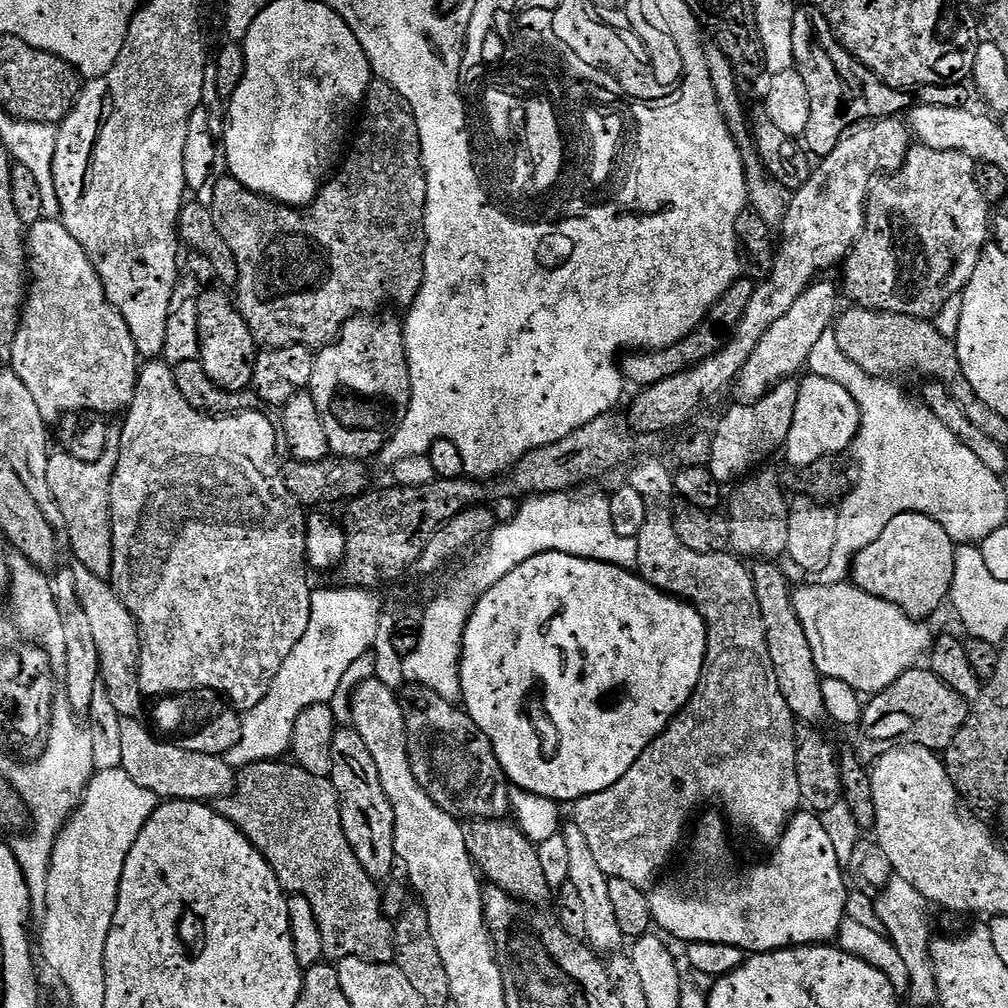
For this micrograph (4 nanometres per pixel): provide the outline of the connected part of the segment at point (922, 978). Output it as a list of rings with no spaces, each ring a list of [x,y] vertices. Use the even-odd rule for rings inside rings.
[[[894,878],[884,891],[875,897],[874,904],[876,904],[876,916],[880,919],[879,927],[896,947],[898,954],[902,954],[902,962],[906,962],[910,996],[920,1004],[935,1001],[937,999],[935,976],[928,960],[930,934],[928,934],[928,920],[924,917],[925,905],[920,895],[910,886],[910,882]]]

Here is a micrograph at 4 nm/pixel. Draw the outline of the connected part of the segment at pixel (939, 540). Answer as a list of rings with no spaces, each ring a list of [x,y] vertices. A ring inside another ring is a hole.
[[[917,512],[898,514],[886,522],[886,530],[870,546],[856,553],[851,561],[851,579],[866,594],[903,608],[905,615],[924,622],[949,599],[955,552],[954,543],[938,522]]]

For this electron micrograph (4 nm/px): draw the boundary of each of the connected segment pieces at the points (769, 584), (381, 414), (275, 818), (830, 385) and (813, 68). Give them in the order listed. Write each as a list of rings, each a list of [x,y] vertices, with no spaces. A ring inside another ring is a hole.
[[[775,563],[757,564],[760,565],[751,569],[751,575],[757,604],[760,607],[760,620],[764,624],[766,650],[769,652],[774,678],[777,679],[777,688],[797,721],[808,726],[819,725],[819,720],[828,716],[820,689],[822,677],[814,666],[810,644],[806,642],[806,634],[792,605],[792,592],[790,587],[788,588],[788,580],[772,565]]]
[[[353,316],[345,322],[339,336],[323,345],[314,356],[310,394],[324,423],[328,451],[336,458],[364,462],[367,456],[375,452],[377,455],[389,435],[396,399],[407,397],[410,391],[401,325],[378,317]]]
[[[263,760],[243,769],[239,773],[235,792],[223,801],[223,815],[260,851],[285,893],[301,896],[310,902],[310,910],[314,910],[324,943],[324,956],[329,961],[339,962],[353,956],[375,964],[393,963],[396,955],[392,941],[394,924],[391,919],[384,920],[380,913],[382,892],[376,889],[377,881],[358,862],[346,838],[340,817],[340,797],[336,795],[335,786],[331,779],[310,774],[295,763],[284,763]]]
[[[809,375],[796,392],[796,405],[792,408],[787,425],[788,460],[793,469],[805,468],[822,458],[831,457],[831,452],[840,452],[851,445],[860,427],[860,408],[842,385],[824,377]]]
[[[807,6],[797,7],[792,19],[792,41],[794,42],[794,68],[799,72],[808,91],[810,118],[802,137],[804,143],[816,158],[823,158],[834,150],[846,126],[861,123],[867,108],[880,108],[879,115],[892,118],[899,108],[905,107],[903,91],[887,86],[882,87],[871,70],[863,68],[828,31],[821,17]],[[880,90],[881,92],[876,92]]]

